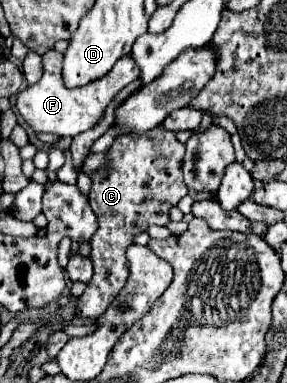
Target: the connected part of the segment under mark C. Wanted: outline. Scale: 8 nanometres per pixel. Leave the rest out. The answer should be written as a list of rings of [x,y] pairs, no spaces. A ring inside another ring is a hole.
[[[161,127],[151,129],[149,133],[135,133],[135,135],[119,135],[111,149],[105,155],[103,165],[91,175],[91,209],[97,215],[97,233],[91,237],[91,259],[93,259],[93,279],[87,283],[85,293],[79,297],[77,303],[77,315],[79,317],[89,317],[95,319],[99,317],[107,305],[117,297],[117,293],[123,289],[125,279],[127,279],[127,259],[125,259],[125,249],[133,243],[133,235],[145,231],[149,225],[167,225],[169,221],[169,209],[179,203],[181,197],[189,193],[189,187],[185,185],[183,179],[183,157],[185,157],[185,145],[177,141],[173,131],[165,131]]]

